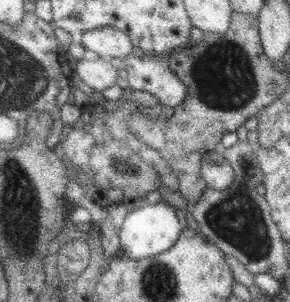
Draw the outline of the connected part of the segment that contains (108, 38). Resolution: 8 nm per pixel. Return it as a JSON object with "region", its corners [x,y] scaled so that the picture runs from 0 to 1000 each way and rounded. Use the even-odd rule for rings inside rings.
{"region":[[[334,89],[262,116],[279,156],[321,169],[341,192],[431,195],[469,172],[434,116],[393,89]]]}

